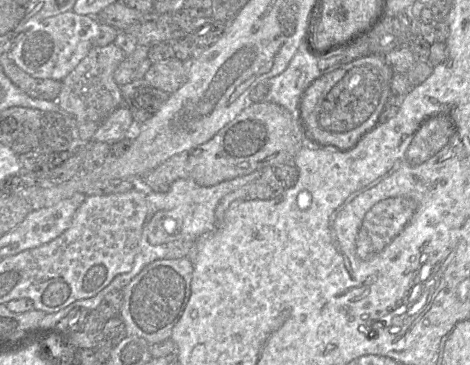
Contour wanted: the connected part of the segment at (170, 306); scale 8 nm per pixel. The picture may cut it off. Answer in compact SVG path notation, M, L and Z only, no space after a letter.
M189 257L159 259L145 266L124 288L120 310L127 336L138 336L149 344L171 337L191 294L193 263Z

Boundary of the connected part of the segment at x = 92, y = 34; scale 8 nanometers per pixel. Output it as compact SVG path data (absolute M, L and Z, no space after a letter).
M68 11L48 17L21 33L9 50L9 57L23 71L35 78L62 81L89 53L99 35L98 20Z

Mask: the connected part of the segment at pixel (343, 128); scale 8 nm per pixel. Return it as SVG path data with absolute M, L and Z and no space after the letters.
M384 55L360 57L328 73L322 73L304 91L301 101L299 101L303 127L309 139L340 150L355 146L366 133L377 126L379 116L391 92L390 83L393 74L394 71L385 62Z

